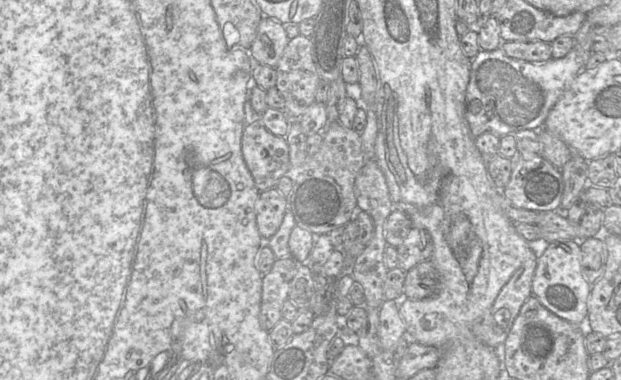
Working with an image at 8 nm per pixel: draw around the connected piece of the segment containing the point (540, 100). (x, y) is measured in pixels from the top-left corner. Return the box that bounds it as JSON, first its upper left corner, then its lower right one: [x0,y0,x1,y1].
[466,46,593,137]

